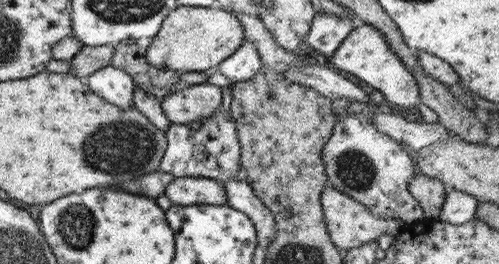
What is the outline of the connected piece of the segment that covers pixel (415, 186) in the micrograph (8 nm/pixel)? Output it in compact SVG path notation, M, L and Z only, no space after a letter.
M424 174L412 175L408 183L408 192L420 204L424 219L438 218L438 211L444 203L445 190L441 181Z

